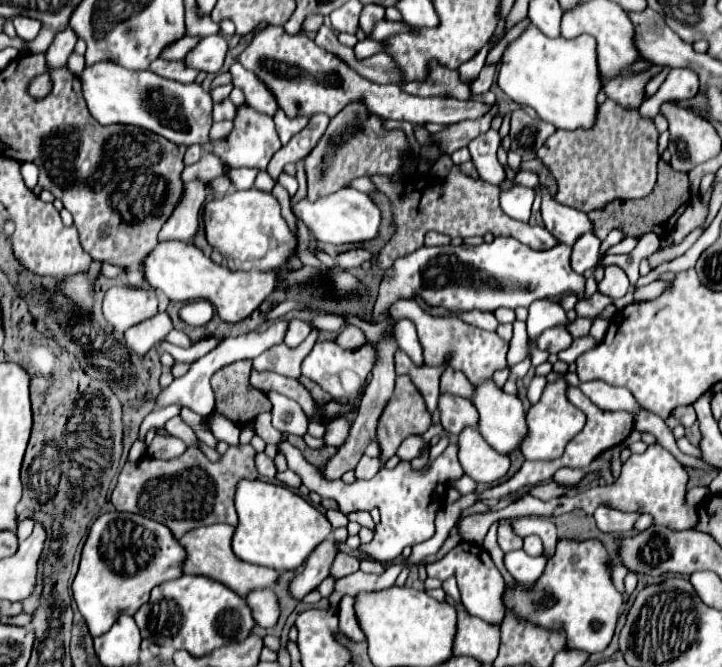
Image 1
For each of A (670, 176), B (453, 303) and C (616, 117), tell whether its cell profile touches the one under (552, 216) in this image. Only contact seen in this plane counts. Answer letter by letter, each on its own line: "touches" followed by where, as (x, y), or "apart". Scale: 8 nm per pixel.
A: touches (592, 222)
B: touches (565, 244)
C: touches (568, 205)

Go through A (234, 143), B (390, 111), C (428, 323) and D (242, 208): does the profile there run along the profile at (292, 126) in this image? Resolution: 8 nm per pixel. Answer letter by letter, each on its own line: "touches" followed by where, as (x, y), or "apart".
A: touches (276, 131)
B: touches (292, 116)
C: apart
D: apart

